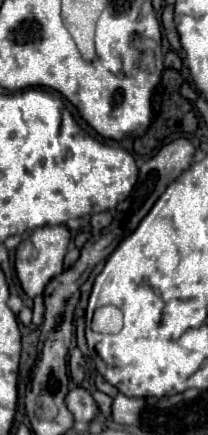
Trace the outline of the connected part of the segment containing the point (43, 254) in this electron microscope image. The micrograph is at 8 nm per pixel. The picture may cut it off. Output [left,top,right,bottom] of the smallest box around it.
[16,226,70,298]

